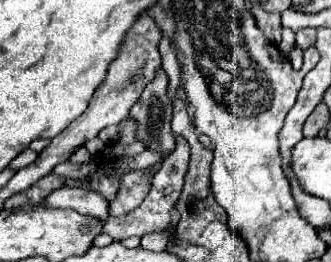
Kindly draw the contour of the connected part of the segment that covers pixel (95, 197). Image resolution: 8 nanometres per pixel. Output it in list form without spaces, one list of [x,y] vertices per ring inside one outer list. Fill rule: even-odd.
[[[64,186],[56,192],[52,192],[46,200],[46,206],[72,208],[72,210],[78,210],[82,214],[96,216],[100,220],[106,220],[110,216],[108,214],[108,200],[100,192],[84,188],[84,186],[74,186],[74,188]]]

